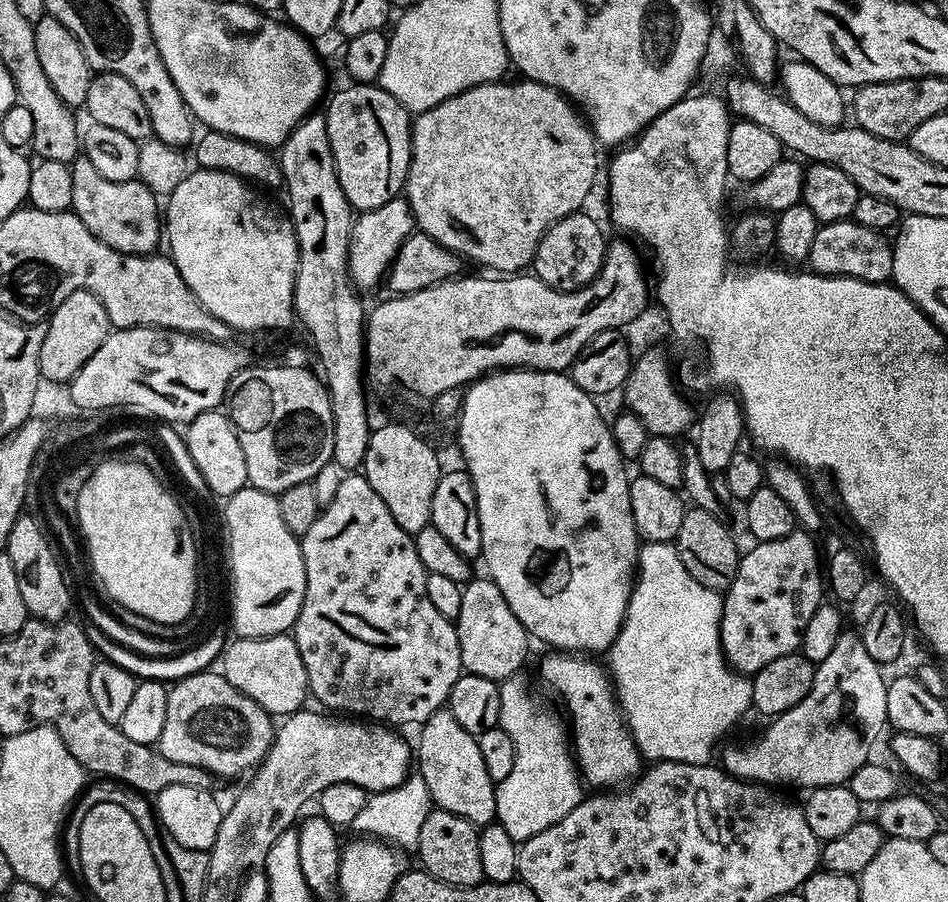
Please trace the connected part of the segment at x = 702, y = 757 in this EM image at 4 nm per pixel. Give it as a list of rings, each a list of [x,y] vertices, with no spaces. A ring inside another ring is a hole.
[[[641,543],[638,548],[638,571],[634,577],[635,583],[632,585],[632,593],[626,606],[624,621],[620,627],[620,632],[616,635],[616,640],[610,649],[612,664],[610,663],[610,675],[616,689],[620,711],[624,714],[624,719],[628,725],[636,745],[640,747],[641,757],[648,762],[659,762],[669,760],[670,762],[682,762],[683,764],[706,764],[713,758],[712,747],[716,744],[716,739],[723,734],[727,728],[732,728],[736,724],[736,716],[744,716],[752,708],[752,682],[747,675],[741,674],[731,667],[724,658],[724,652],[720,648],[720,619],[724,602],[721,593],[714,588],[702,586],[698,578],[694,578],[682,566],[682,558],[676,551],[675,543],[670,544],[650,544]]]

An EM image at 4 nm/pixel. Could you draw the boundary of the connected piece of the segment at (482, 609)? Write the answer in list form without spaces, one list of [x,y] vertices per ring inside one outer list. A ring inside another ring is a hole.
[[[472,578],[463,585],[462,610],[458,610],[456,633],[462,658],[462,669],[469,676],[481,676],[497,682],[515,677],[528,656],[530,637],[527,630],[514,618],[510,602],[502,598],[502,590],[491,578]]]

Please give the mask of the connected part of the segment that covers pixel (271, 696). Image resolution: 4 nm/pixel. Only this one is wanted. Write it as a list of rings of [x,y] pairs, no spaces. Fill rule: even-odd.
[[[291,635],[267,636],[266,638],[236,638],[233,644],[225,643],[218,657],[218,671],[221,676],[234,686],[246,698],[258,702],[273,718],[287,718],[293,712],[305,707],[304,699],[309,699],[308,679],[306,678],[306,662],[302,662],[302,654],[298,654],[298,646]]]

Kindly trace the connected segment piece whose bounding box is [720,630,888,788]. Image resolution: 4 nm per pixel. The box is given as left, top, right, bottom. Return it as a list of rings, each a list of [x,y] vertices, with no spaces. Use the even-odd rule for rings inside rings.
[[[852,630],[841,631],[840,636],[835,642],[829,657],[824,658],[822,663],[816,665],[814,682],[811,683],[811,688],[806,694],[806,698],[802,702],[798,702],[797,706],[791,707],[790,710],[783,712],[782,715],[775,717],[771,724],[762,734],[762,736],[754,739],[750,743],[734,742],[728,745],[722,752],[721,767],[725,771],[731,773],[741,780],[746,780],[753,783],[762,783],[766,786],[780,786],[776,784],[790,784],[792,786],[806,786],[805,788],[824,788],[826,785],[844,784],[849,781],[849,778],[855,774],[865,763],[869,761],[870,748],[879,736],[883,728],[887,727],[888,715],[886,714],[886,690],[887,679],[882,676],[883,669],[866,653],[866,646],[863,646],[860,635],[857,631]]]

